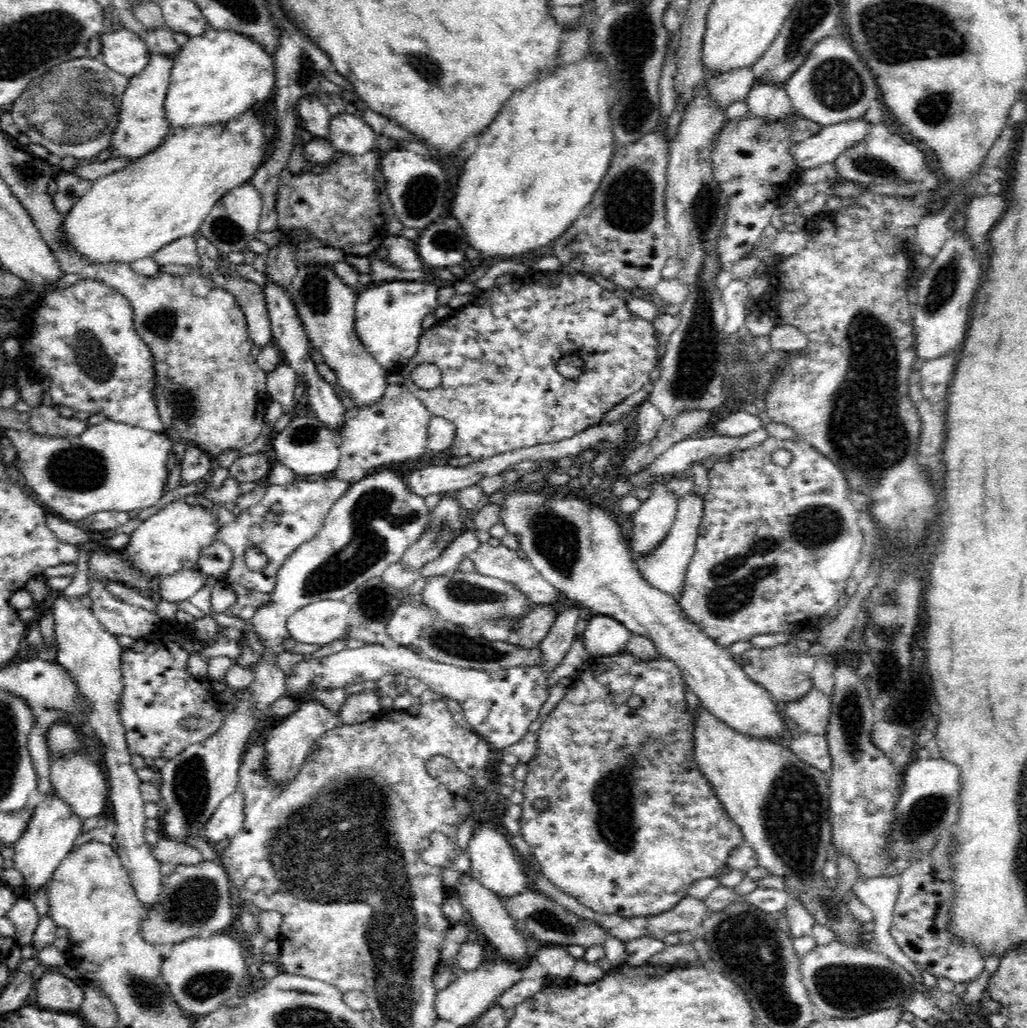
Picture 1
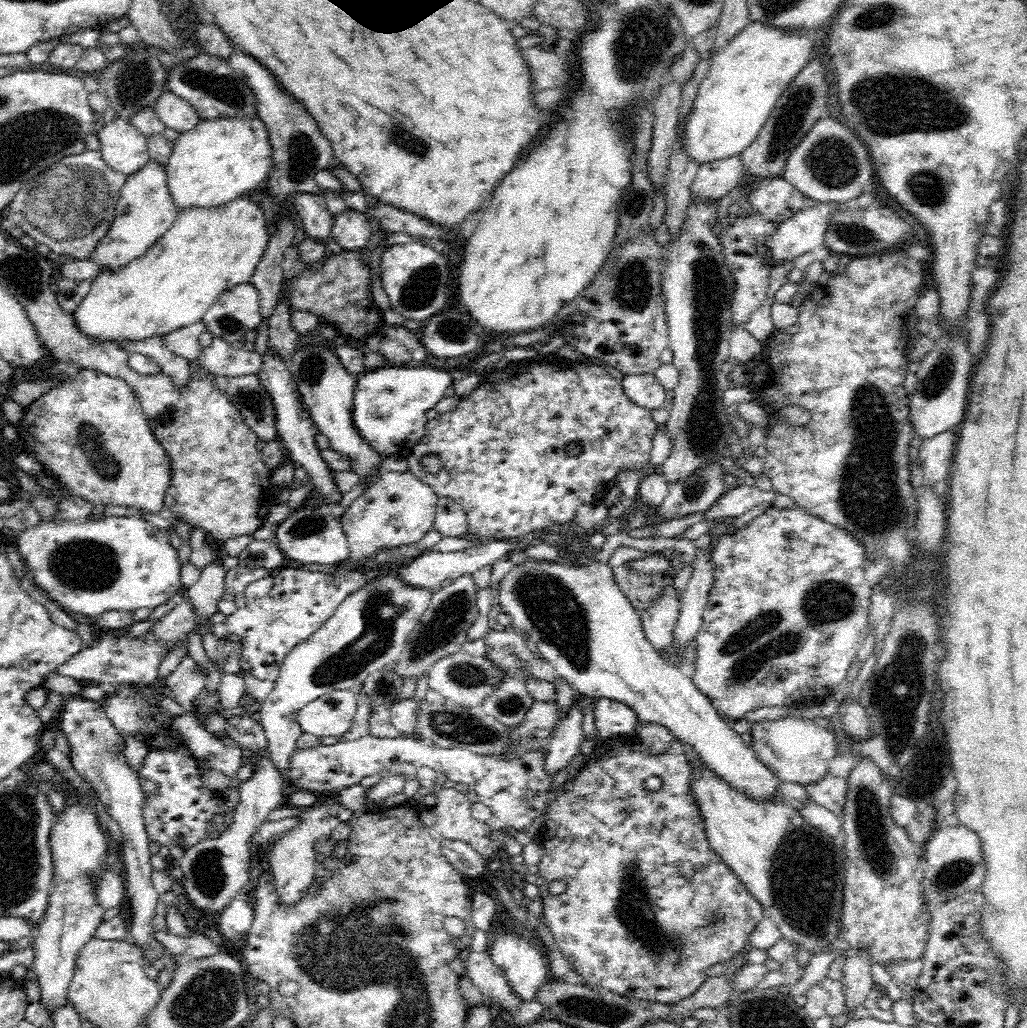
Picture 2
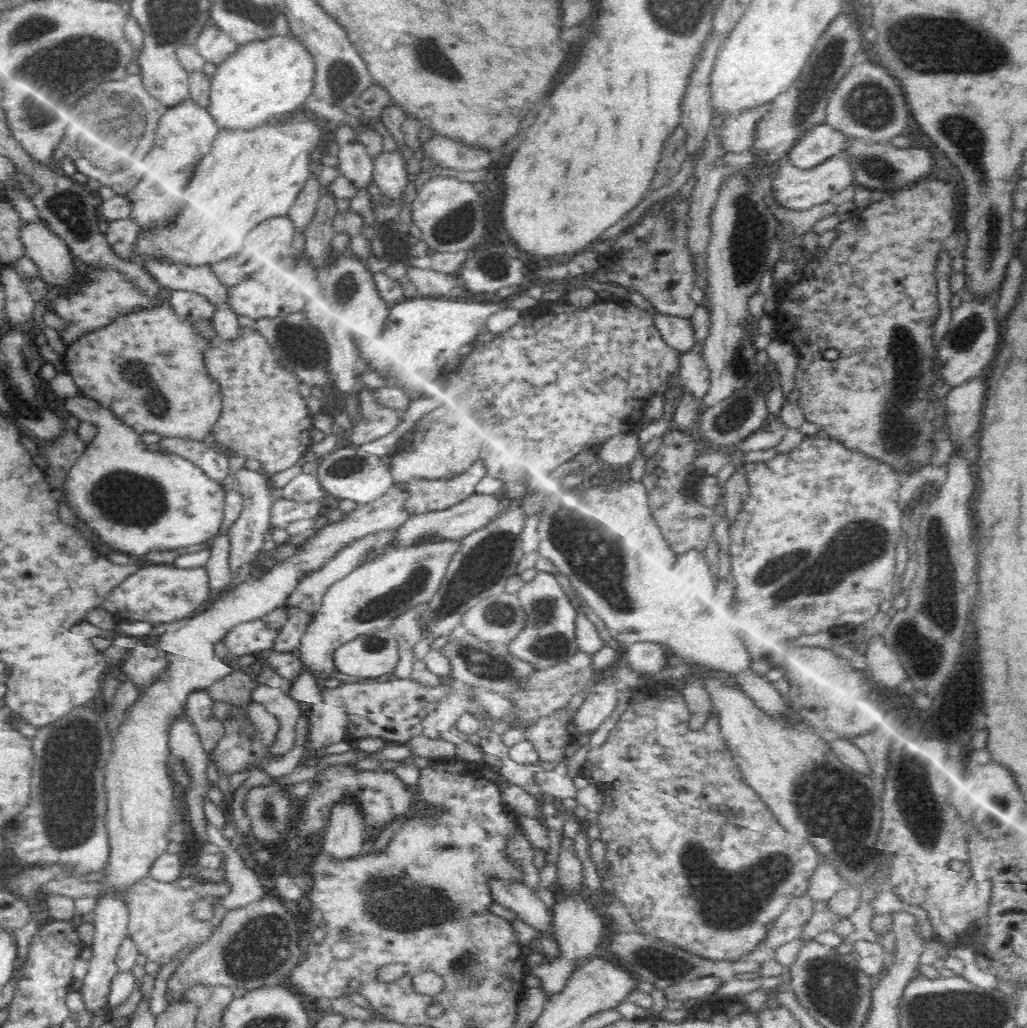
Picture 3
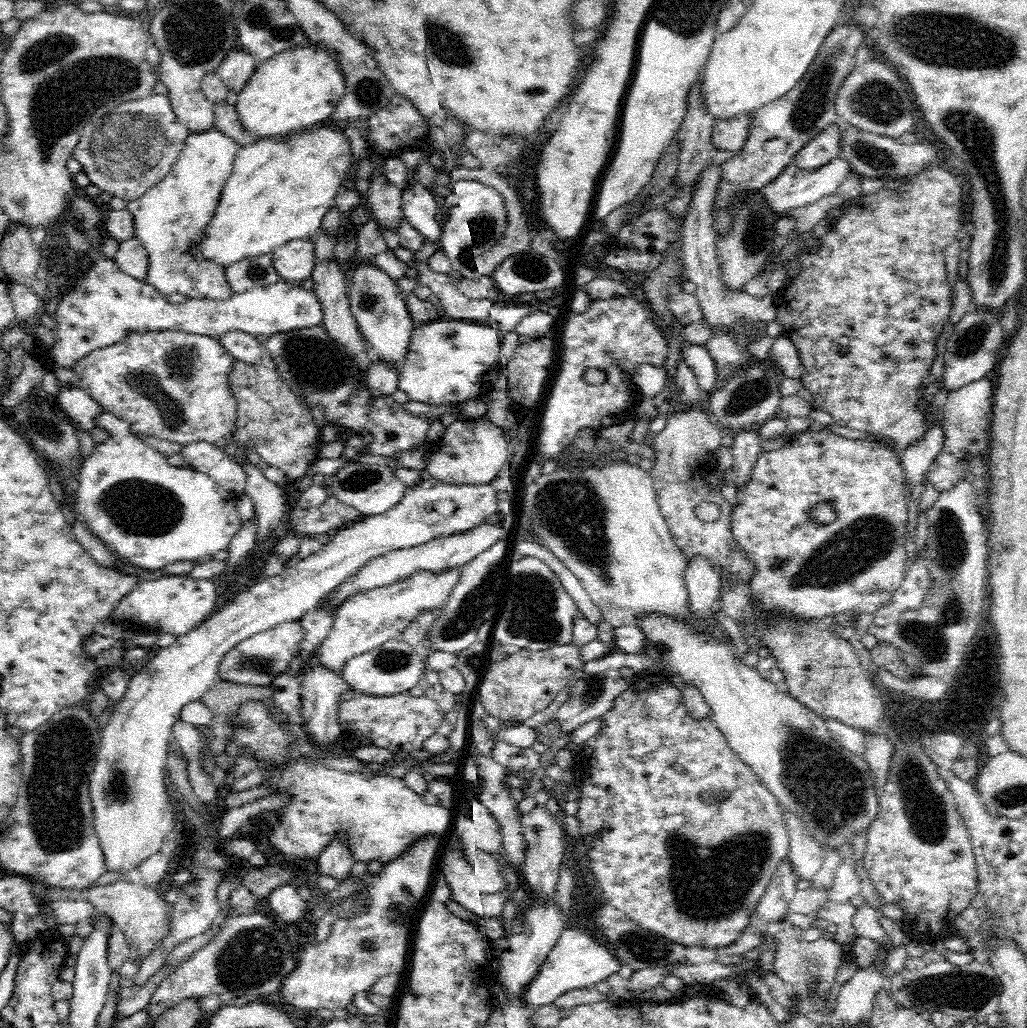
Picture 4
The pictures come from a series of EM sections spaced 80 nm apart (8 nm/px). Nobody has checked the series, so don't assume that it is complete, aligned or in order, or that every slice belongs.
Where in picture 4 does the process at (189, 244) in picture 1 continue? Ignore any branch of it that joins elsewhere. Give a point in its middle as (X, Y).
(256, 271)

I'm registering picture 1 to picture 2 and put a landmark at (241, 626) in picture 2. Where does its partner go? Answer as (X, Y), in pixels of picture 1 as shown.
(232, 534)

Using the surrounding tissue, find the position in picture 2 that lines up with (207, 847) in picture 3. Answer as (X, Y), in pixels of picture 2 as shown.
(149, 905)

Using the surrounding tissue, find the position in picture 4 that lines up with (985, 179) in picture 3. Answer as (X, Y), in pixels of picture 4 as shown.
(996, 173)

